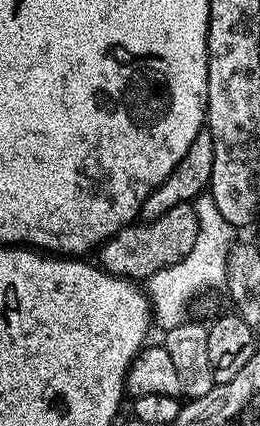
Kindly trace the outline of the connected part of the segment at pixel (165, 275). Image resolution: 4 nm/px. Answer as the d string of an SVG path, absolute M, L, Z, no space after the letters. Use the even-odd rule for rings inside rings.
M199 196L193 206L198 216L198 234L192 251L188 251L188 255L184 255L180 263L172 263L172 267L156 271L156 275L146 278L144 282L146 296L150 298L150 304L156 314L157 328L159 325L159 330L162 331L184 323L191 316L190 304L201 289L206 289L209 285L225 286L228 255L236 243L235 226L230 225L224 215L220 215L211 197Z

